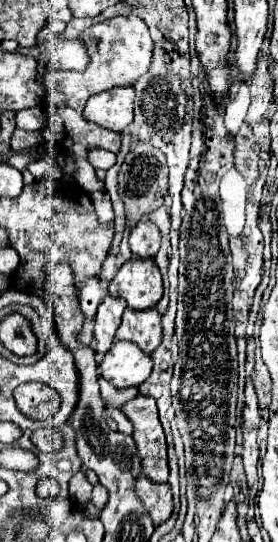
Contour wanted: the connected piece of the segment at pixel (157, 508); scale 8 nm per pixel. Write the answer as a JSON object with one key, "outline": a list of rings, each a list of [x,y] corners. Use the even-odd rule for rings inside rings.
{"outline":[[[141,474],[141,478],[137,478],[137,496],[141,498],[145,510],[151,514],[153,524],[159,526],[161,522],[165,522],[171,512],[173,512],[173,496],[171,496],[171,486],[167,482],[159,484],[149,480],[145,474]]]}

